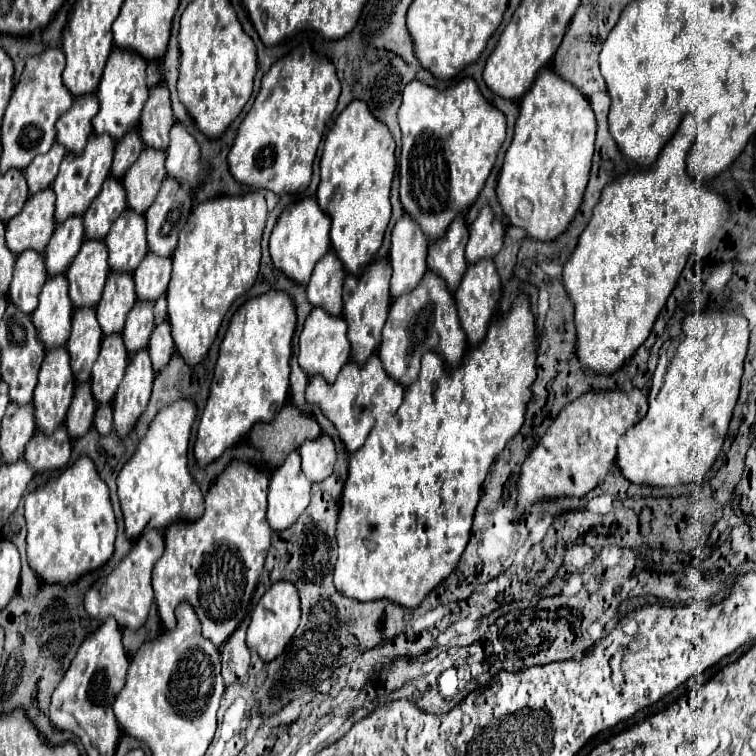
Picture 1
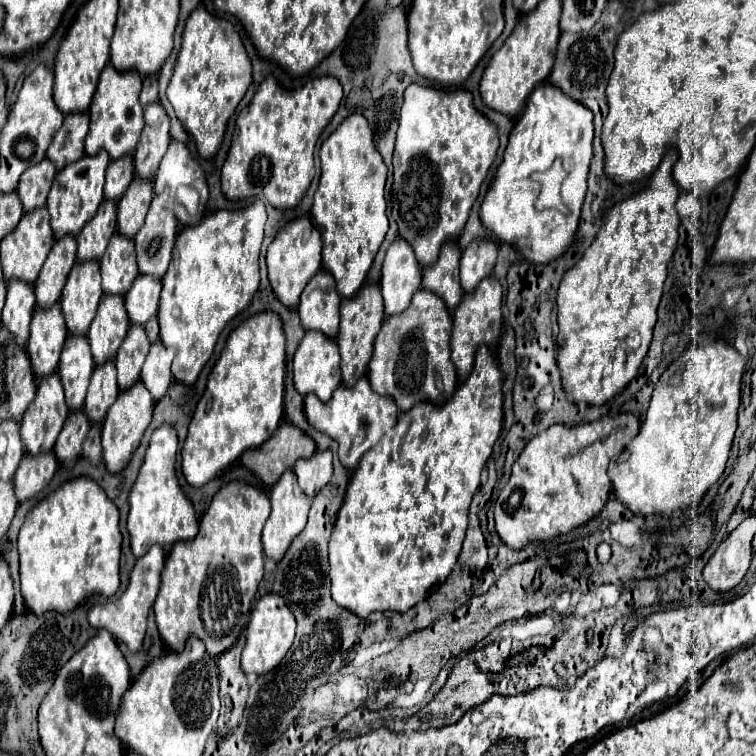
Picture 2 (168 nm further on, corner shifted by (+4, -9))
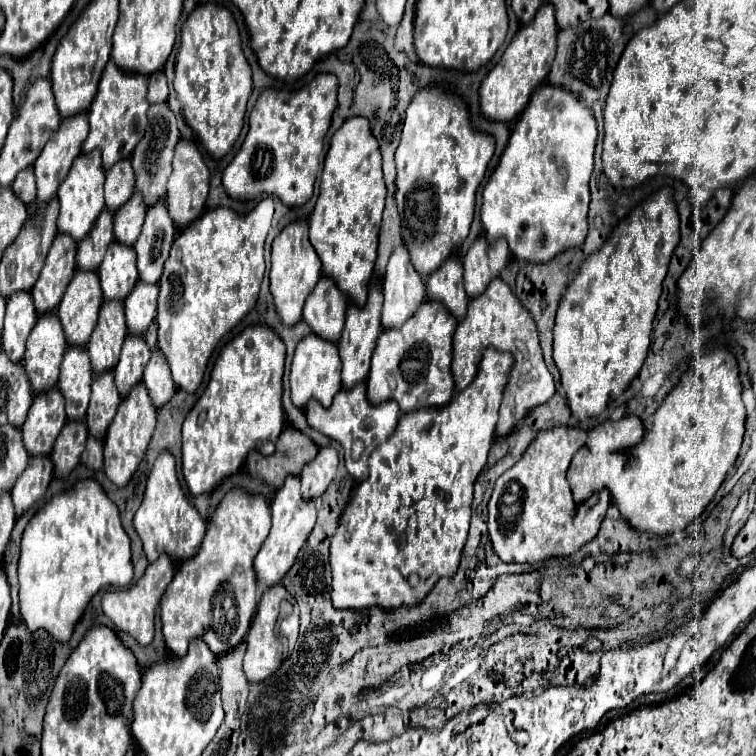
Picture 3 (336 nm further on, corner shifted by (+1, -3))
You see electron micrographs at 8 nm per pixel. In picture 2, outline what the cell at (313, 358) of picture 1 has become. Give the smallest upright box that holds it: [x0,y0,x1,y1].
[293,331,341,403]

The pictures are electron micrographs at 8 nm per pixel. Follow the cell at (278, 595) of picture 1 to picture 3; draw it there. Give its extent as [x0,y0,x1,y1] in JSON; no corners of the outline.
[244,585,298,683]

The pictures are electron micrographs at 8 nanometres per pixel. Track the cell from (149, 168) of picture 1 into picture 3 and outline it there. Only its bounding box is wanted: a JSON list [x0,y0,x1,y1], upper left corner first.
[114,193,146,247]

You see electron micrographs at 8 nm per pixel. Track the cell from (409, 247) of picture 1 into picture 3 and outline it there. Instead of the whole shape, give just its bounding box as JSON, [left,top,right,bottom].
[382,245,426,327]

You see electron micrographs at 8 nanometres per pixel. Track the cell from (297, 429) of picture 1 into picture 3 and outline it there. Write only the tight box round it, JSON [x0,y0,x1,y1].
[246,429,318,489]

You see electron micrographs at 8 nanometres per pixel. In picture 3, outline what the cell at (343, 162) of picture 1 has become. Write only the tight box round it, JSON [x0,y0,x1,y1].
[310,117,386,305]

